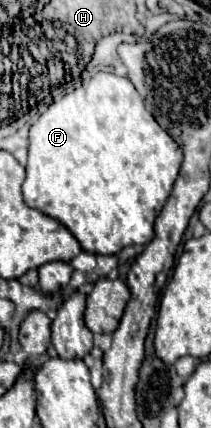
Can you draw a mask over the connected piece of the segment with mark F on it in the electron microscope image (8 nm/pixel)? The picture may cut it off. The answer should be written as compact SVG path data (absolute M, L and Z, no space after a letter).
M96 73L84 85L71 80L52 89L51 96L52 105L30 127L24 203L60 221L88 253L118 255L124 247L146 245L154 237L154 219L178 177L182 149L146 111L144 99L126 77Z

